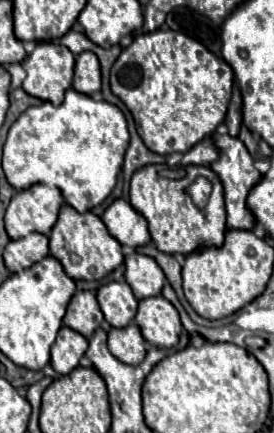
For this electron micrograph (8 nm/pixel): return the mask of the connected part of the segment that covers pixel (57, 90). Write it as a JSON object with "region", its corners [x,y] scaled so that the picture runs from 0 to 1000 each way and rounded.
{"region":[[[142,99],[77,145],[99,178],[84,206],[150,233],[223,242],[237,210],[266,187],[274,127],[208,99]]]}

